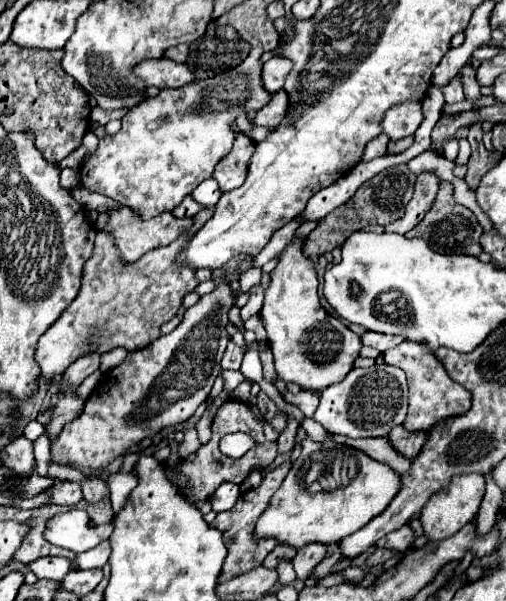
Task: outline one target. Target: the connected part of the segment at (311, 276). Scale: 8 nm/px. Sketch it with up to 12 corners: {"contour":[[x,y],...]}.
{"contour":[[305,238],[279,254],[259,312],[277,376],[341,382],[361,340],[317,296]]}

